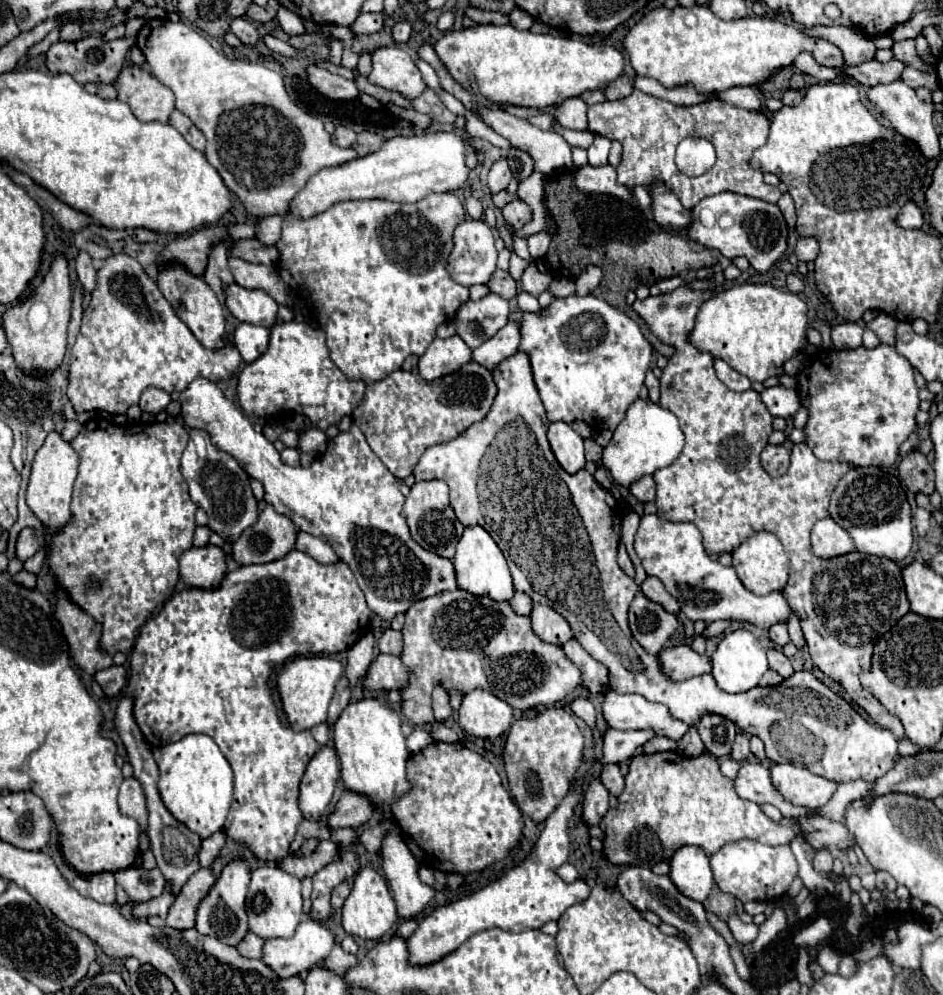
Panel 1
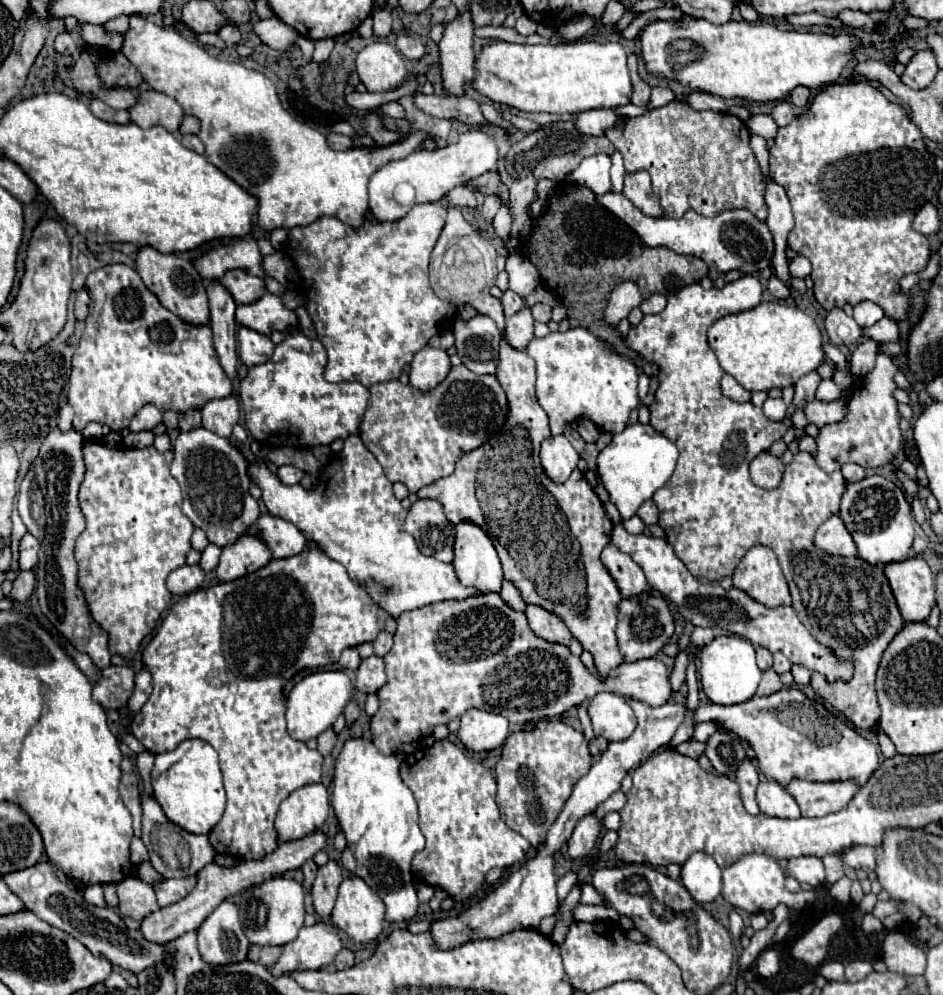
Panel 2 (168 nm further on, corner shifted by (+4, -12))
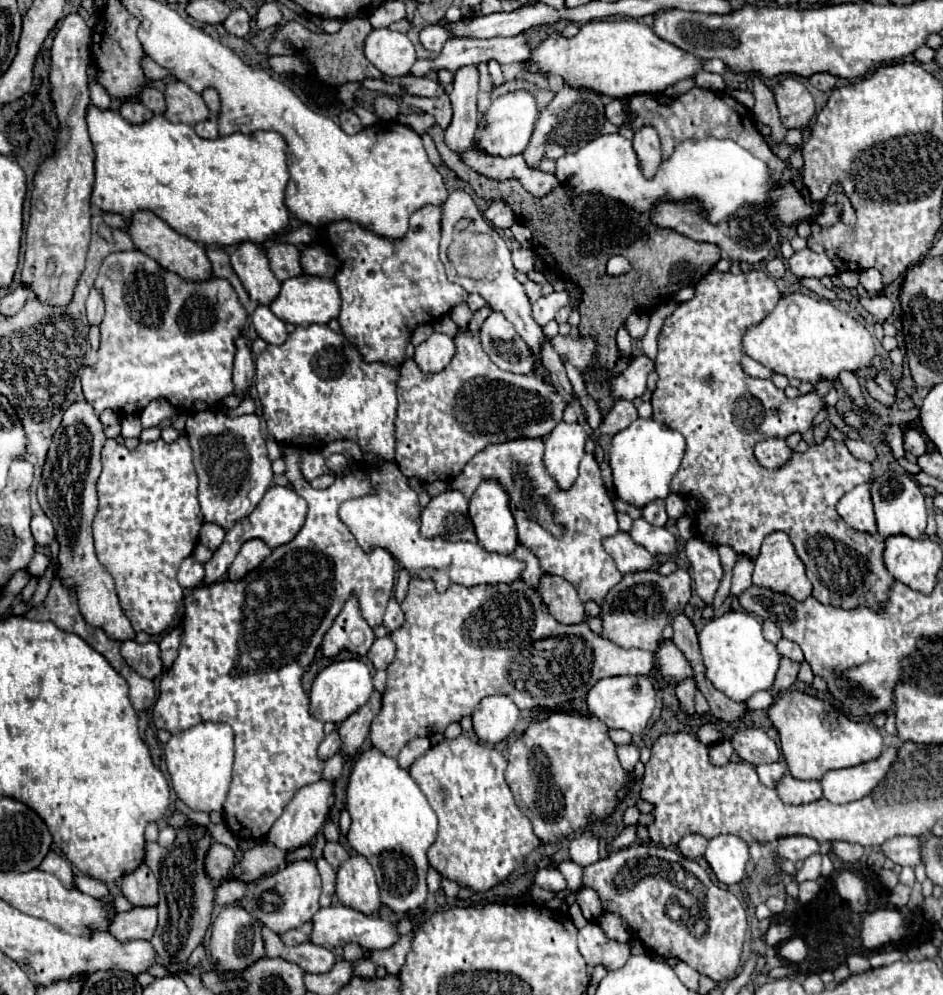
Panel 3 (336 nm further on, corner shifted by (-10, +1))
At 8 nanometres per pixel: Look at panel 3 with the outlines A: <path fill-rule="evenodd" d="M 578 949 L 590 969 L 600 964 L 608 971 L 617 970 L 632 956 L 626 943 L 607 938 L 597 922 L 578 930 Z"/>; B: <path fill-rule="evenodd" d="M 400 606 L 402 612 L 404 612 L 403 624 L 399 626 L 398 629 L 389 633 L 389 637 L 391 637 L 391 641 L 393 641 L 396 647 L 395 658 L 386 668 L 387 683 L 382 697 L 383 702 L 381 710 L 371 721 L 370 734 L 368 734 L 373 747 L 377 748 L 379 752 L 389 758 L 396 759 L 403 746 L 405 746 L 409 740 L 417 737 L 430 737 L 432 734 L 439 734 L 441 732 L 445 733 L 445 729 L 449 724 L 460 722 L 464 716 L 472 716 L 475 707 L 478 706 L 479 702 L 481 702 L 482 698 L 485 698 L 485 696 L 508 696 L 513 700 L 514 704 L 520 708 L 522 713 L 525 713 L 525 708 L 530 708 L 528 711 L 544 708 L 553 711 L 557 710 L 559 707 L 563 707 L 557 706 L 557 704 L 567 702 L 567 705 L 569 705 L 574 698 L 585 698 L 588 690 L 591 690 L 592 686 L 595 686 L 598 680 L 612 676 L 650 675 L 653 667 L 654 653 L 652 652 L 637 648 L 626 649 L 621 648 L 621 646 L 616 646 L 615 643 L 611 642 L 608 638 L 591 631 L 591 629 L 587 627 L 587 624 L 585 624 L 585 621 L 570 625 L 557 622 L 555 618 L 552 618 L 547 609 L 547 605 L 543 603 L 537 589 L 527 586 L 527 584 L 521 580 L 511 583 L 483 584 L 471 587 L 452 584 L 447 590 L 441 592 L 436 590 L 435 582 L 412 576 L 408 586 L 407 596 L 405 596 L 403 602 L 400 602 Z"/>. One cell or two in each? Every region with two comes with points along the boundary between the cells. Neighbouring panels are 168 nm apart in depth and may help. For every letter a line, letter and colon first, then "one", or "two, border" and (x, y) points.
A: one
B: one

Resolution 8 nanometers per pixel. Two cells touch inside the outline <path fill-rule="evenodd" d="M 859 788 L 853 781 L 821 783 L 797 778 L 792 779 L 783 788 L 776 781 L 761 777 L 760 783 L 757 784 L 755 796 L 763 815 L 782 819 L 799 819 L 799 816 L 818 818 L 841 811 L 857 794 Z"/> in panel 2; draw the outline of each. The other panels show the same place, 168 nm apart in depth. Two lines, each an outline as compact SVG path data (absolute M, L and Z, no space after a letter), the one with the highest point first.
M761 777L755 796L763 815L782 819L799 819L800 807L797 806L795 798L776 781Z
M795 778L784 788L795 798L800 816L818 818L841 811L860 787L853 781L821 783Z

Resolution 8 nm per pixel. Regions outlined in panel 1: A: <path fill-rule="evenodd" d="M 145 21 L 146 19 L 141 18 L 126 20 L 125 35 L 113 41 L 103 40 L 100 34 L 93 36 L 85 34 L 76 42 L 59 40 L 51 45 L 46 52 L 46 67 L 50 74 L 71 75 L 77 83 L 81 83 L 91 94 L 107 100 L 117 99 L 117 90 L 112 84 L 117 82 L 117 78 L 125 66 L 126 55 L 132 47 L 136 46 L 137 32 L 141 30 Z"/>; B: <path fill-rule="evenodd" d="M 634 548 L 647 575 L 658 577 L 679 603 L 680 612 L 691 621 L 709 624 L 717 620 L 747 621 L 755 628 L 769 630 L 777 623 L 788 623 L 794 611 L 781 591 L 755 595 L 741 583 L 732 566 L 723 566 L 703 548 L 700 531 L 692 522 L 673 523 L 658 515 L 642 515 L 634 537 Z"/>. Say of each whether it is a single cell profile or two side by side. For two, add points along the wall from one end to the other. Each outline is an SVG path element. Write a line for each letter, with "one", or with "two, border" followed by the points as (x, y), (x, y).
A: two, border (111, 84), (89, 82), (83, 85)
B: one

